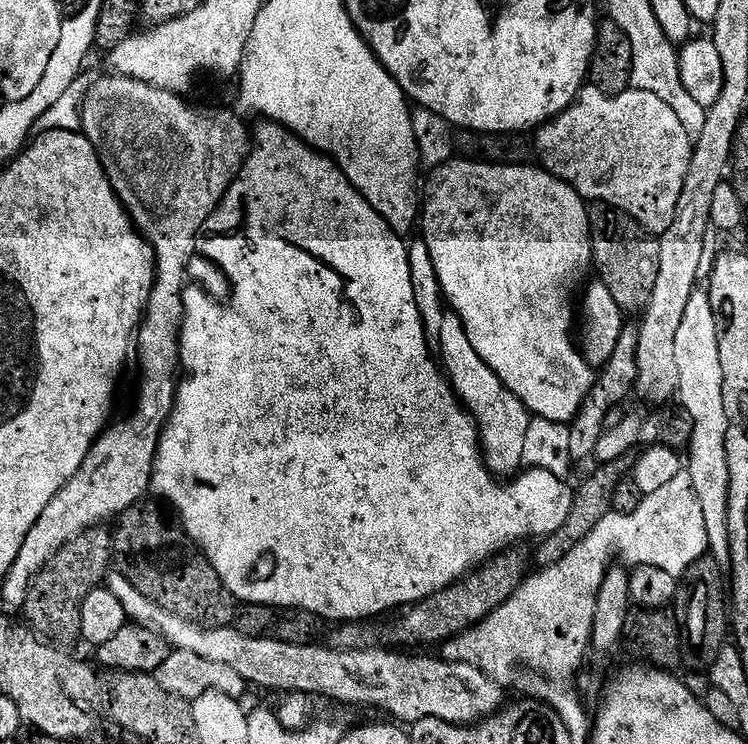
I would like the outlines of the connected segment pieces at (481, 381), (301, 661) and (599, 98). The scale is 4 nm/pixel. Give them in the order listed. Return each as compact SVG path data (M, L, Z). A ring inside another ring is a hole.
M451 310L445 311L442 318L442 338L438 349L438 360L448 383L456 392L456 397L476 421L476 431L480 434L480 450L484 454L484 464L488 467L488 471L496 478L515 477L523 465L526 432L530 429L533 415L528 411L528 407L503 384L498 374L494 374L494 370L490 370L490 366L486 366L486 362L478 358L478 350L474 350L473 344L470 343L470 334L466 334L466 326L462 318L458 318L458 314Z
M112 574L107 577L106 586L118 598L118 602L124 608L129 621L140 624L152 632L157 632L169 646L178 652L198 654L198 658L206 658L210 662L222 662L222 666L230 666L237 674L242 674L245 685L257 684L260 688L269 688L279 694L291 694L301 692L303 696L319 698L325 696L336 704L353 704L356 708L381 708L389 712L393 721L404 726L417 724L422 718L438 718L442 722L451 724L478 724L481 720L487 720L495 716L505 707L505 689L501 688L496 681L476 668L473 664L453 662L447 658L440 660L427 660L424 656L403 656L403 651L389 650L384 646L365 646L355 648L347 652L341 648L325 646L323 643L314 644L287 644L286 642L274 642L266 638L246 638L246 634L239 632L234 626L226 628L202 628L198 624L186 622L186 618L178 618L162 606L150 602L123 574Z
M585 86L578 99L565 112L560 112L547 124L541 124L535 136L534 152L540 155L539 167L570 184L585 202L620 208L653 234L670 230L678 210L678 198L682 198L682 184L690 170L694 140L688 136L678 115L657 95L632 88L617 96L607 96L602 90Z

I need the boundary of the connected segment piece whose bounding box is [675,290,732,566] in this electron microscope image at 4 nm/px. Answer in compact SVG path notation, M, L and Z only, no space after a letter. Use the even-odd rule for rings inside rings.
M698 290L690 298L686 306L686 315L683 316L678 330L675 351L676 361L678 361L678 386L680 387L679 407L686 414L690 414L694 422L694 434L686 449L686 470L690 474L690 482L694 482L694 494L698 494L702 518L706 522L708 552L712 559L718 561L721 566L728 566L732 563L730 554L730 466L726 462L728 419L726 418L726 406L722 402L722 357L718 355L718 326L707 291Z

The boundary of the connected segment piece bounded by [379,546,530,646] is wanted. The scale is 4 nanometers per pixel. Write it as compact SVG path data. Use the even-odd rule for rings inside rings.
M516 546L488 559L479 568L472 569L462 580L457 580L449 588L435 592L430 598L413 604L403 613L404 624L400 620L380 632L379 643L384 646L404 646L400 644L437 644L463 636L469 628L485 620L498 606L502 606L524 583L530 572L530 556Z

